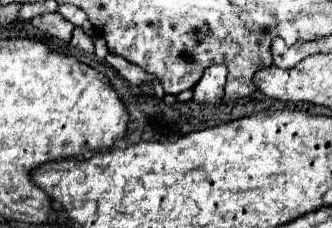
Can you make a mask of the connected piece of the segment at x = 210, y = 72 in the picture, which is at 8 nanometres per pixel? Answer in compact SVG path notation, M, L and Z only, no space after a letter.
M211 65L205 69L199 83L193 87L193 99L197 103L219 103L225 95L225 81L227 81L227 69L225 65Z

